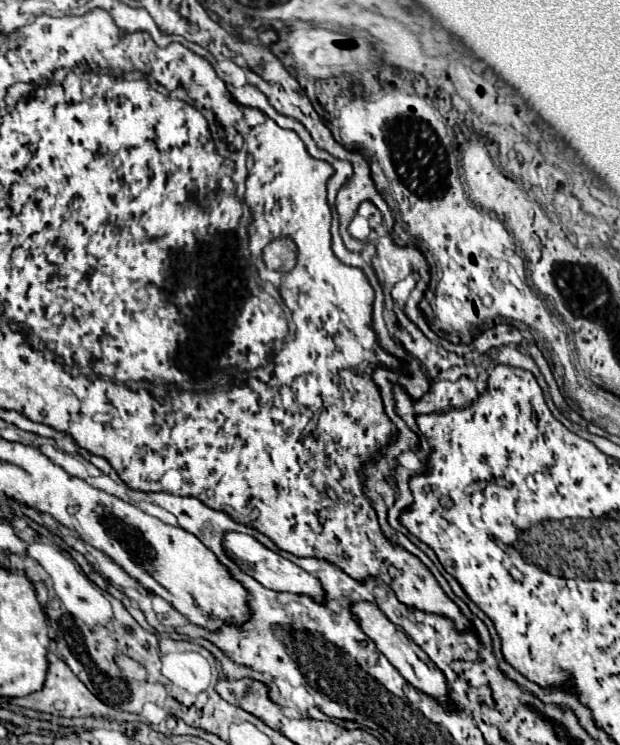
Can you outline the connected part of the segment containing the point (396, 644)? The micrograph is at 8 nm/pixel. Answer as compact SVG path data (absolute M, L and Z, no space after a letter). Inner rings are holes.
M360 600L360 602L354 602L350 606L352 610L352 616L354 620L360 624L360 628L366 632L366 636L376 644L376 648L390 660L390 664L414 686L414 688L420 688L424 694L428 696L436 696L440 702L446 702L446 694L448 694L448 688L446 688L446 680L442 676L442 672L436 668L436 664L432 664L432 660L426 656L426 652L416 646L406 634L402 628L398 628L396 624L392 624L388 620L388 616L384 616L384 612L380 608L376 608L376 604L372 602L366 602L366 600Z

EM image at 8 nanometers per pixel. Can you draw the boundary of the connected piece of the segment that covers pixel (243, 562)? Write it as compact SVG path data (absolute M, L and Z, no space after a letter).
M226 532L222 538L222 546L224 552L230 560L234 560L242 572L246 572L248 576L252 576L254 580L258 580L262 586L270 588L270 590L278 590L278 592L292 592L292 594L308 594L314 600L324 600L324 590L320 586L320 582L304 572L302 568L298 568L296 564L292 564L290 560L282 558L280 554L268 550L266 546L262 546L256 538L248 536L248 534L240 534L240 532Z

